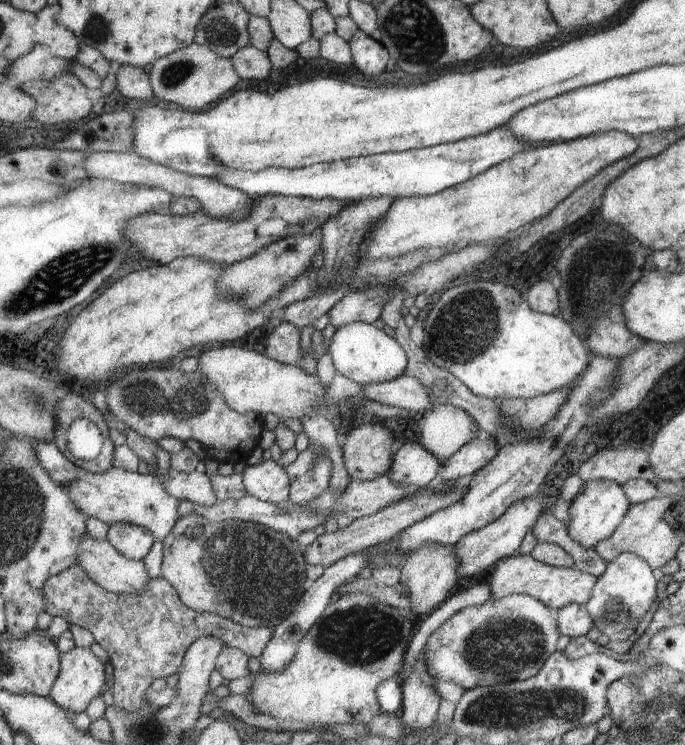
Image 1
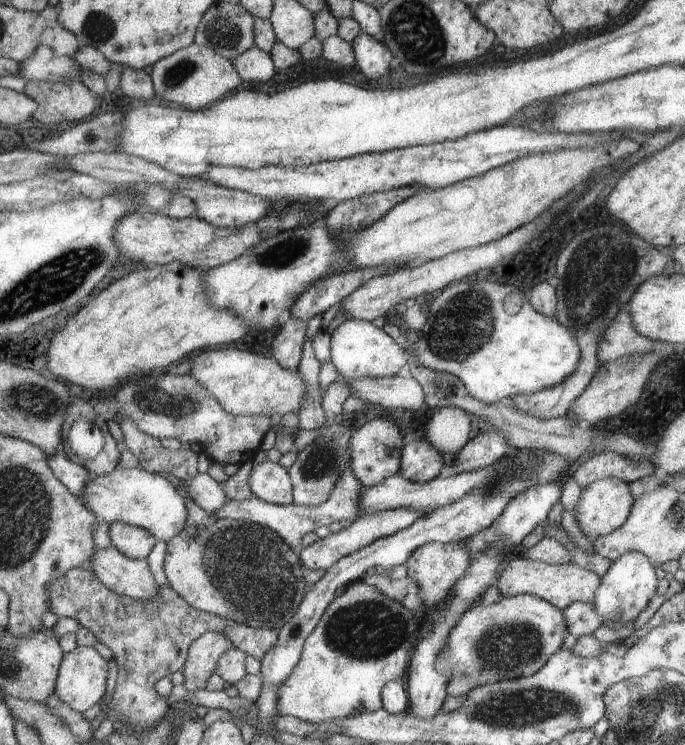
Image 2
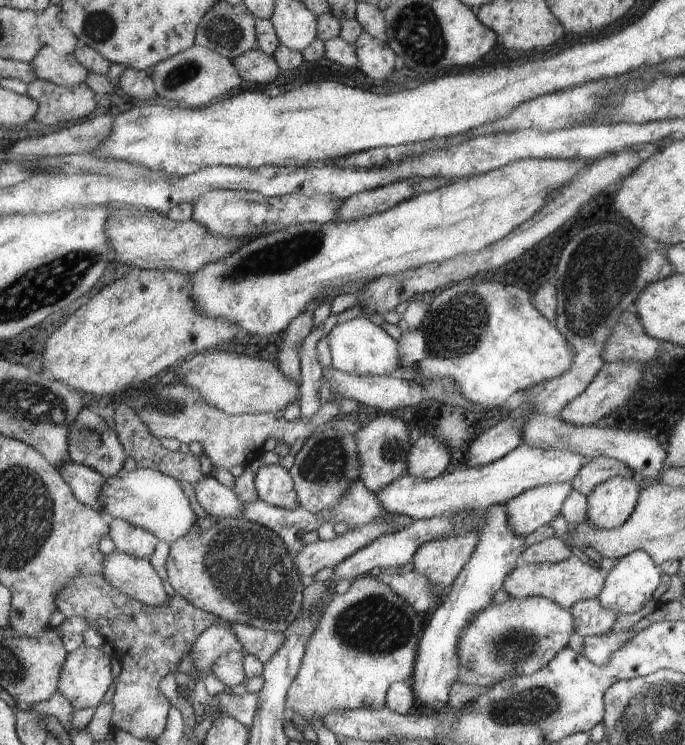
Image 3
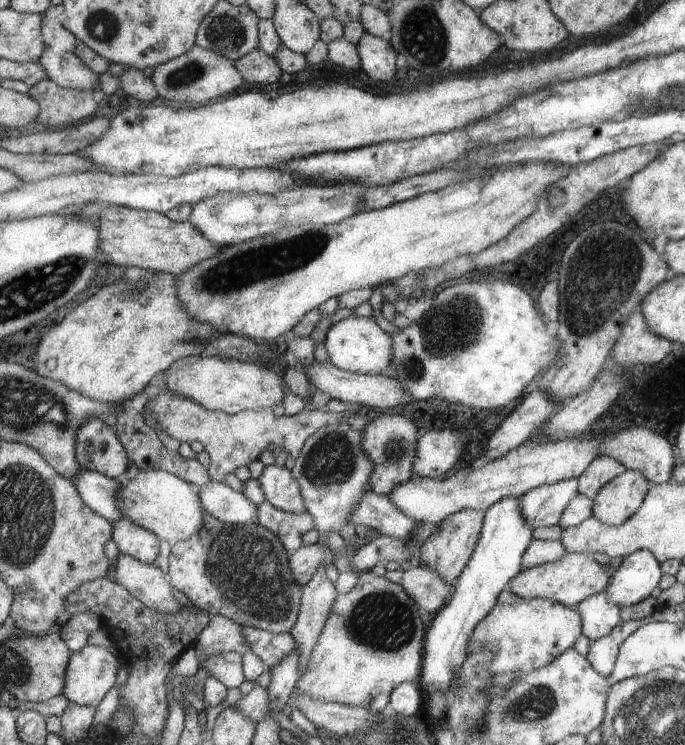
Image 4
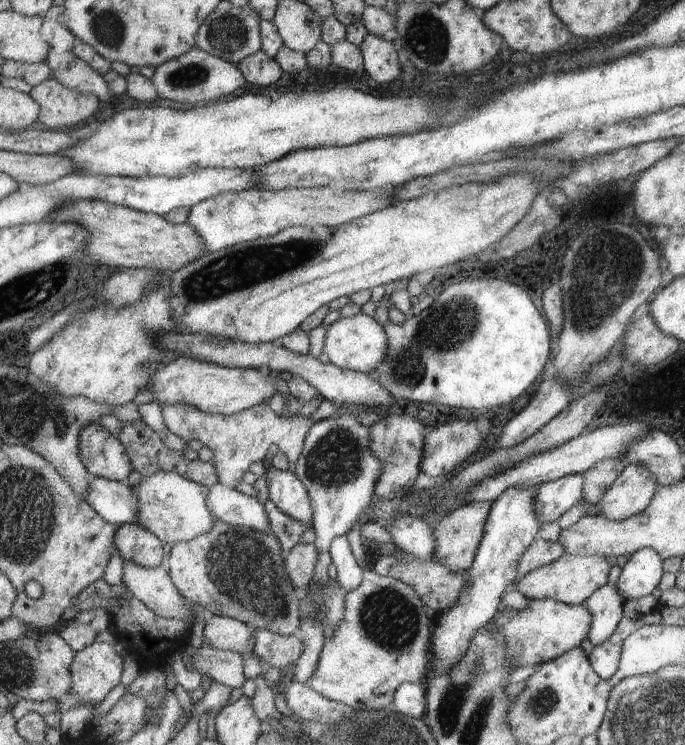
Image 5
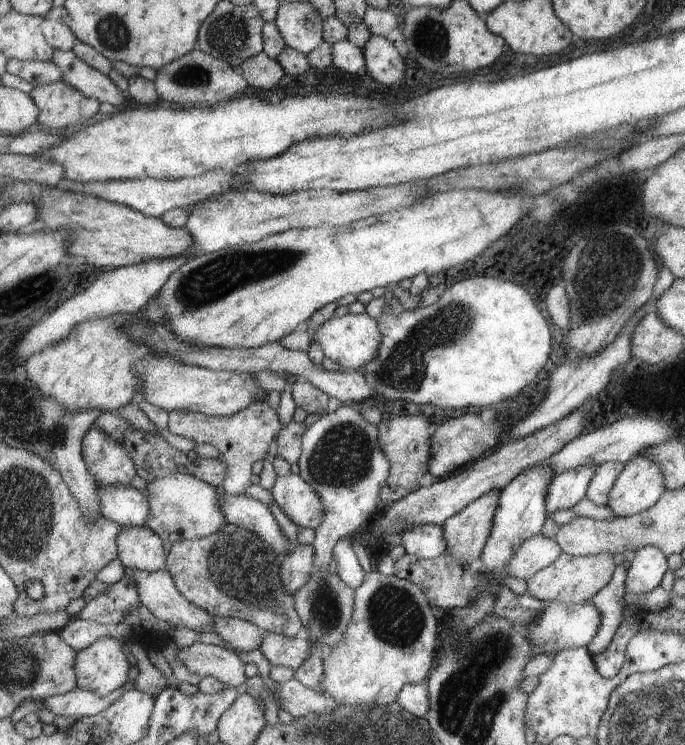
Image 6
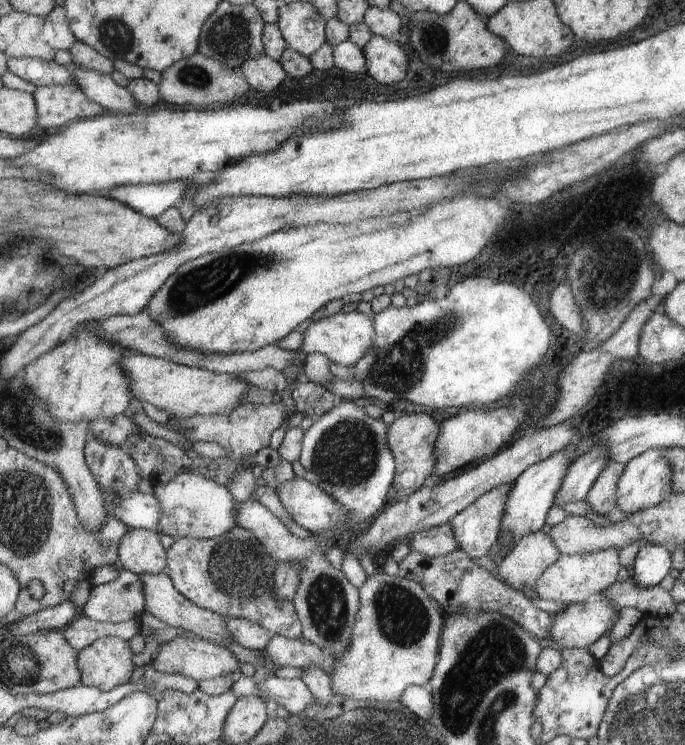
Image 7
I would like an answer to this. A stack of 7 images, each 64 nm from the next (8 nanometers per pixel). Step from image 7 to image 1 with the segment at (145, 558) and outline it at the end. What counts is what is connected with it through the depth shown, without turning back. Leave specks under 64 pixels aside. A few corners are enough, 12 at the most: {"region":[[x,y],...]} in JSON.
{"region":[[139,525],[109,526],[107,540],[124,556],[140,561],[154,536]]}

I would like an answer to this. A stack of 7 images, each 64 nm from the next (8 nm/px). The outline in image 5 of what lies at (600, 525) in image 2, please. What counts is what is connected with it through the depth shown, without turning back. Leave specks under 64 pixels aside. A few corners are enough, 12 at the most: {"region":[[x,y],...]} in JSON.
{"region":[[628,464],[604,500],[602,517],[644,512],[658,492],[650,469]]}

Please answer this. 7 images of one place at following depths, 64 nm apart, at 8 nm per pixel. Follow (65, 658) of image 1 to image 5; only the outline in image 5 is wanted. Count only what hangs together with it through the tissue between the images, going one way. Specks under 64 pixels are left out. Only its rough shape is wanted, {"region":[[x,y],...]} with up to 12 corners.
{"region":[[105,642],[80,650],[71,694],[102,703],[118,686],[122,658]]}

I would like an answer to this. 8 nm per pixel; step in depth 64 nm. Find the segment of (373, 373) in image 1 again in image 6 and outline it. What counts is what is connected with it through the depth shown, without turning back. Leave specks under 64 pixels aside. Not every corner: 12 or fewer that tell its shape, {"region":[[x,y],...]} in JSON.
{"region":[[364,314],[330,318],[311,342],[342,370],[379,355],[382,330]]}

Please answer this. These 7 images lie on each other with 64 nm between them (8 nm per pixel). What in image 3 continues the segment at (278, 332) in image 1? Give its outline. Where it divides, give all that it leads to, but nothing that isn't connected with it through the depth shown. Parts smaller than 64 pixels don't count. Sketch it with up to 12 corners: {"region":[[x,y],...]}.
{"region":[[314,310],[284,332],[278,364],[296,384],[303,379],[300,344],[314,330]]}

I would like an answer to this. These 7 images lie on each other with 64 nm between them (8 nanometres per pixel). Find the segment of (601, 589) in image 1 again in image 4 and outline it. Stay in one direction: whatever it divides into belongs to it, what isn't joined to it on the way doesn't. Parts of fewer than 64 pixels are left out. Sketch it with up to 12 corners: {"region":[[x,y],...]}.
{"region":[[647,549],[613,570],[606,598],[622,610],[648,598],[662,564]]}

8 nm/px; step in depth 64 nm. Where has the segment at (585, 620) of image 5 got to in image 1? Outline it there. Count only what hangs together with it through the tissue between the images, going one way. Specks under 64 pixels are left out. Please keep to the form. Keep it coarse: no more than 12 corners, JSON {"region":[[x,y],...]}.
{"region":[[522,594],[468,606],[423,649],[466,690],[524,681],[562,636]]}

